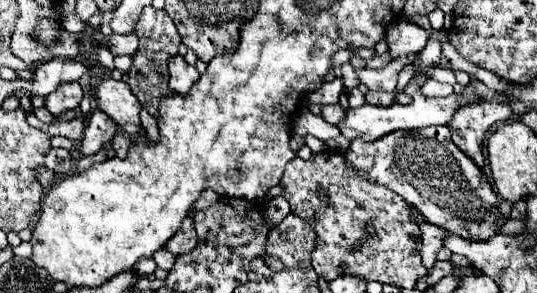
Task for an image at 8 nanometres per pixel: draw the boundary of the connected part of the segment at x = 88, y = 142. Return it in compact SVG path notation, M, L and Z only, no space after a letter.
M94 109L78 149L82 151L82 155L94 155L106 141L110 141L116 135L116 131L118 131L118 125L104 111Z

